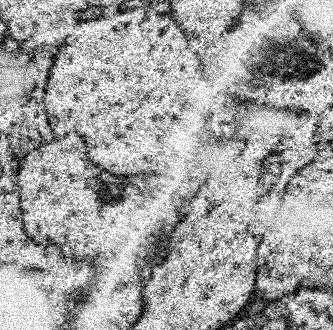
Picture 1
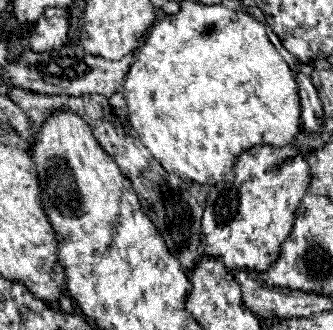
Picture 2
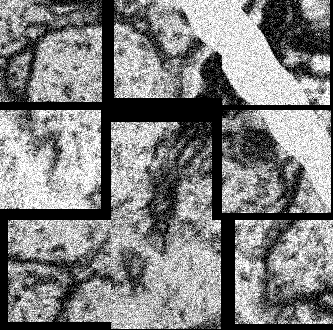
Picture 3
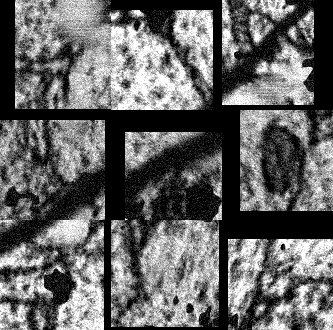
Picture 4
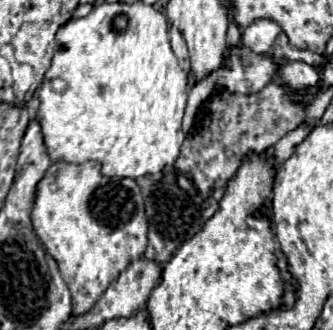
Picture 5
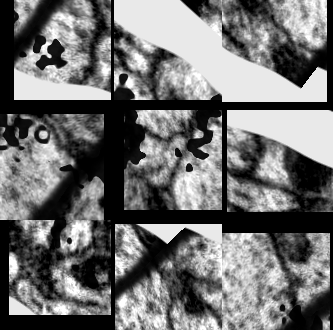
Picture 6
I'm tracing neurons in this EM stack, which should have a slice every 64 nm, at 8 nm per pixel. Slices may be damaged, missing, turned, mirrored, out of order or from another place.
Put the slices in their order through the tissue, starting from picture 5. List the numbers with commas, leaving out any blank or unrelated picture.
5, 6, 2, 4, 1, 3

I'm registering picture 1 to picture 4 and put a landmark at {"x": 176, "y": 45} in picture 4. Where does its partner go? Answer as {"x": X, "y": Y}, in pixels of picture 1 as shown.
{"x": 178, "y": 18}

